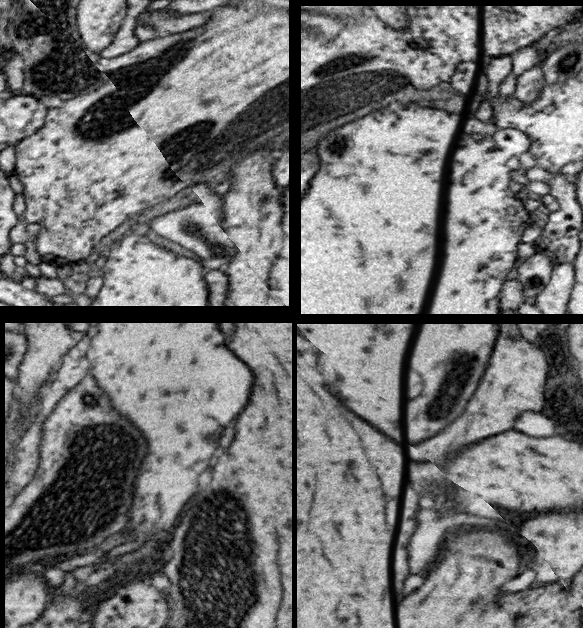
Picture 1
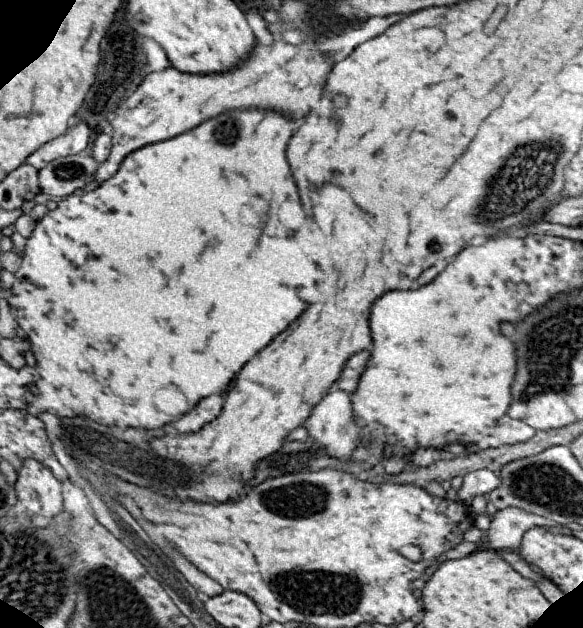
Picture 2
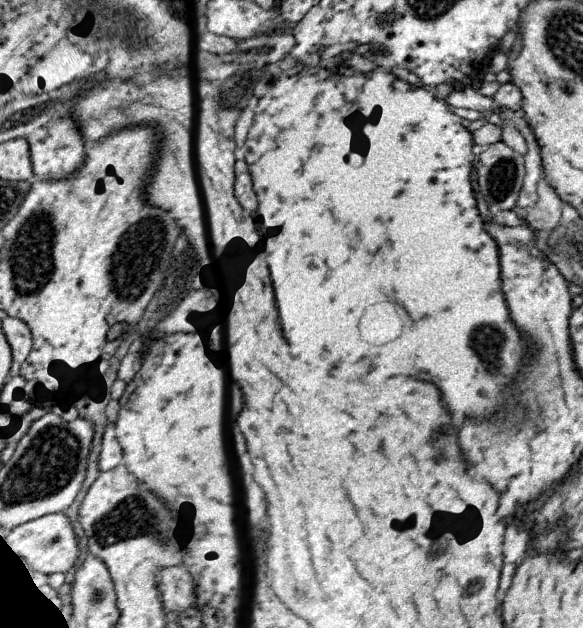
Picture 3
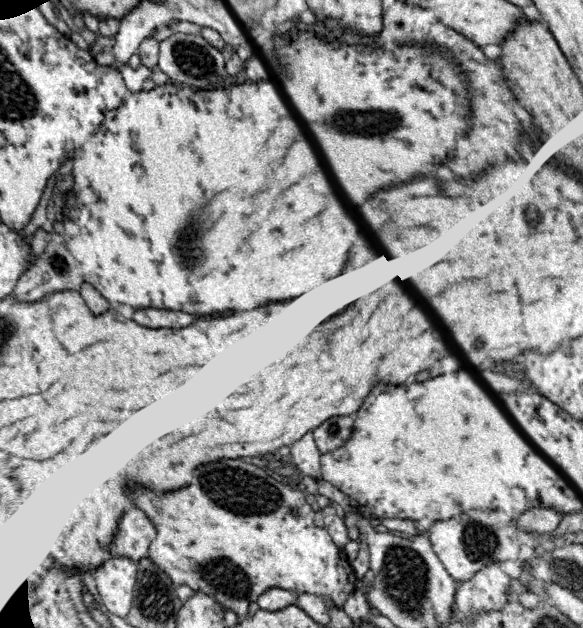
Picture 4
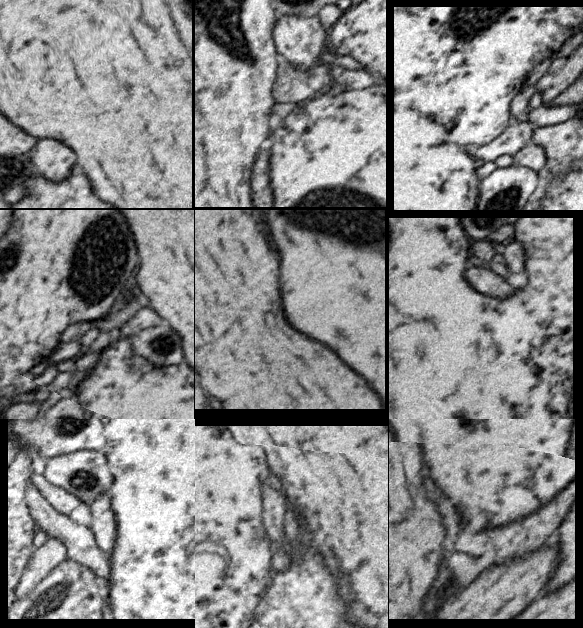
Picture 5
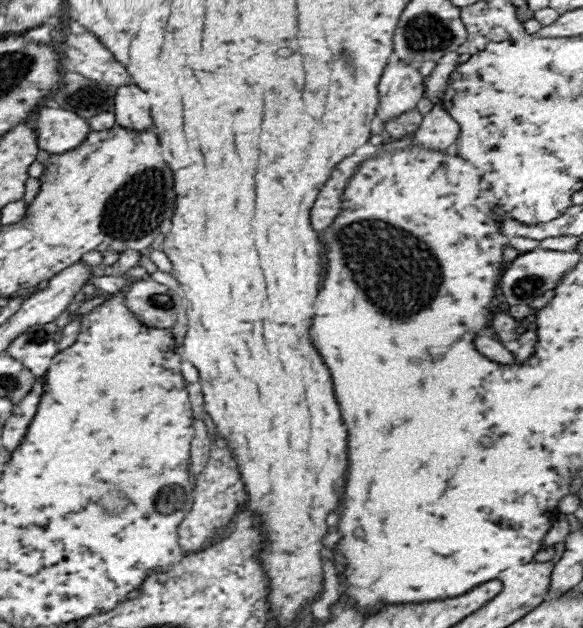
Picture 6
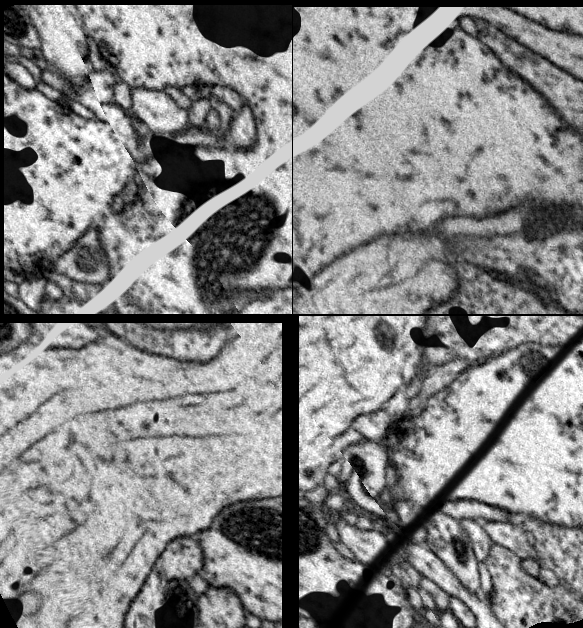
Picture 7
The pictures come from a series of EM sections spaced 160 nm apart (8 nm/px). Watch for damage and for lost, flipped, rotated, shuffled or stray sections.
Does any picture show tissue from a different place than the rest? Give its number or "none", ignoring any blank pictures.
none

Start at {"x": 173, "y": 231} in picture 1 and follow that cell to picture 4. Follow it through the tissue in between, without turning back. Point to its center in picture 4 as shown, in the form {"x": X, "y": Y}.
{"x": 305, "y": 455}

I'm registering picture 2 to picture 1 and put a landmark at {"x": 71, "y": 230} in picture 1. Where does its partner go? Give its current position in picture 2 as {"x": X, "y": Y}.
{"x": 405, "y": 521}

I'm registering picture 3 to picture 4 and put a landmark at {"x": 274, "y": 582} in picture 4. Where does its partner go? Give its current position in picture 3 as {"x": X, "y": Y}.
{"x": 33, "y": 329}

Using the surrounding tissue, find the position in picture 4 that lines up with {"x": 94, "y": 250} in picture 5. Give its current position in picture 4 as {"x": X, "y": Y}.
{"x": 239, "y": 500}

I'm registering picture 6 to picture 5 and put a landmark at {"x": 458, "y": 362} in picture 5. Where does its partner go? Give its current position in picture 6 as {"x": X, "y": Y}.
{"x": 454, "y": 420}

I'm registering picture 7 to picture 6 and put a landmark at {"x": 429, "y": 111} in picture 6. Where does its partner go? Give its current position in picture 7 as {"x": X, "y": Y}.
{"x": 55, "y": 278}

